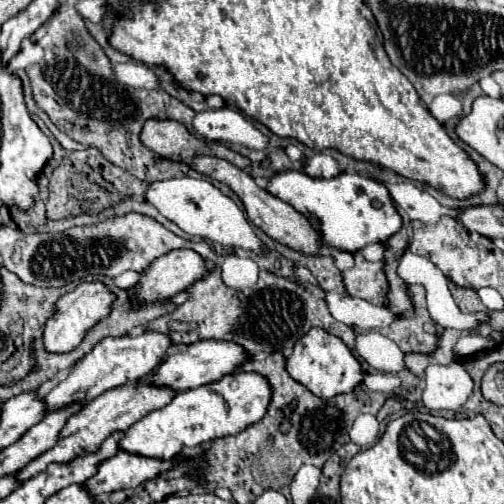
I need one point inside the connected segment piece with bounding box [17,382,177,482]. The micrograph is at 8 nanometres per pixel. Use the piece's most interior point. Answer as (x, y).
(118, 409)

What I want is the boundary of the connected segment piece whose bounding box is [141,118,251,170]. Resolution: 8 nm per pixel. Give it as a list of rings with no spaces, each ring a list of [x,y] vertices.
[[[147,120],[141,132],[141,142],[163,158],[181,158],[181,162],[189,164],[195,156],[217,156],[229,160],[231,164],[249,170],[251,160],[229,150],[221,142],[209,142],[203,138],[195,138],[181,122],[175,120]]]

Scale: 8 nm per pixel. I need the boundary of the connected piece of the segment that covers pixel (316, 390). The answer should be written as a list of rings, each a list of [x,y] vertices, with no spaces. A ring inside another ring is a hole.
[[[311,328],[293,348],[293,354],[287,358],[287,372],[291,378],[301,382],[319,398],[333,398],[343,392],[355,390],[363,382],[363,370],[359,360],[351,354],[345,342],[333,334],[327,334],[323,328]]]

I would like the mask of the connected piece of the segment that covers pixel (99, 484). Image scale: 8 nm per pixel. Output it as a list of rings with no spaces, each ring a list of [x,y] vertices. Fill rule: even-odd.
[[[121,450],[117,456],[105,460],[97,474],[91,476],[85,486],[97,496],[103,492],[115,492],[123,488],[135,488],[155,476],[171,470],[175,460],[159,460],[159,458],[143,458],[139,454],[131,454]]]

